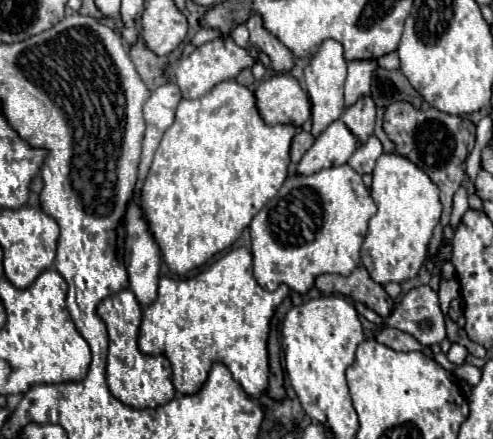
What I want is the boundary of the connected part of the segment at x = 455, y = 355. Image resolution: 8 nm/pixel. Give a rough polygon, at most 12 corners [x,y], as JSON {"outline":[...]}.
{"outline":[[452,344],[446,358],[452,364],[464,364],[466,348]]}

